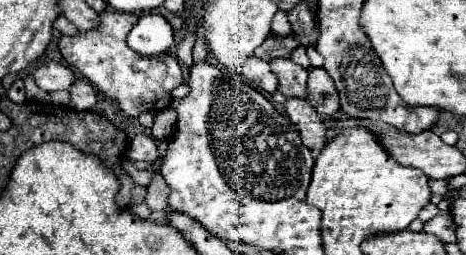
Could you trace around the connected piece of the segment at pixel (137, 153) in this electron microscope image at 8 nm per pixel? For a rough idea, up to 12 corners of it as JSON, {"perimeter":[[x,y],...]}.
{"perimeter":[[137,134],[127,158],[155,162],[157,146],[147,134]]}

